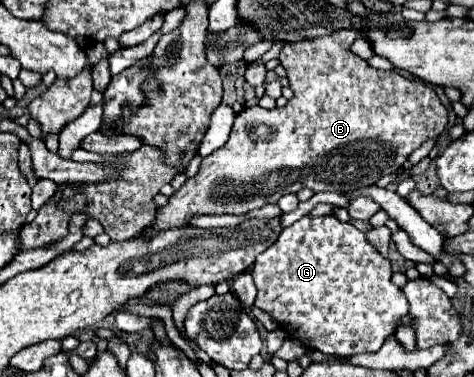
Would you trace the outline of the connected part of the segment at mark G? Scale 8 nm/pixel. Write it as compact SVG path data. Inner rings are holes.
M303 216L299 222L283 228L277 242L257 256L251 274L259 290L255 306L273 316L289 338L299 340L309 350L321 350L323 354L353 356L377 352L383 342L395 334L397 320L409 312L405 294L391 282L393 270L389 258L367 242L359 228L351 222L337 220L335 216Z

